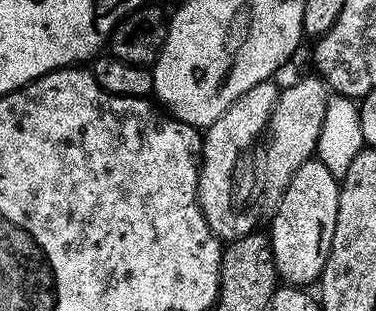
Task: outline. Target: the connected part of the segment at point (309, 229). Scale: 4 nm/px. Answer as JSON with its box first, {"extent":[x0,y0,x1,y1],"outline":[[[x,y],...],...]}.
{"extent":[269,156,340,288],"outline":[[[315,156],[301,164],[297,172],[293,173],[288,187],[285,188],[284,194],[274,207],[275,215],[271,218],[271,230],[269,229],[273,260],[280,279],[284,283],[307,288],[310,287],[310,282],[311,285],[318,283],[319,277],[323,275],[325,260],[329,256],[329,248],[335,231],[340,185],[340,179],[335,178],[333,172],[329,172],[329,168],[325,168],[325,164],[321,164]]]}

